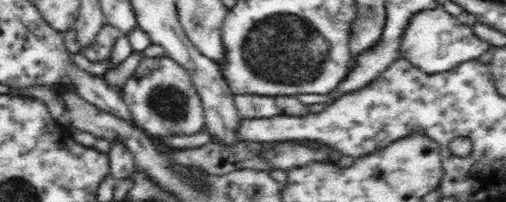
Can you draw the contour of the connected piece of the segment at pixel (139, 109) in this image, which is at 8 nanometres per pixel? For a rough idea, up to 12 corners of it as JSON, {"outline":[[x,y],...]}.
{"outline":[[143,57],[120,91],[153,138],[205,128],[189,72]]}

